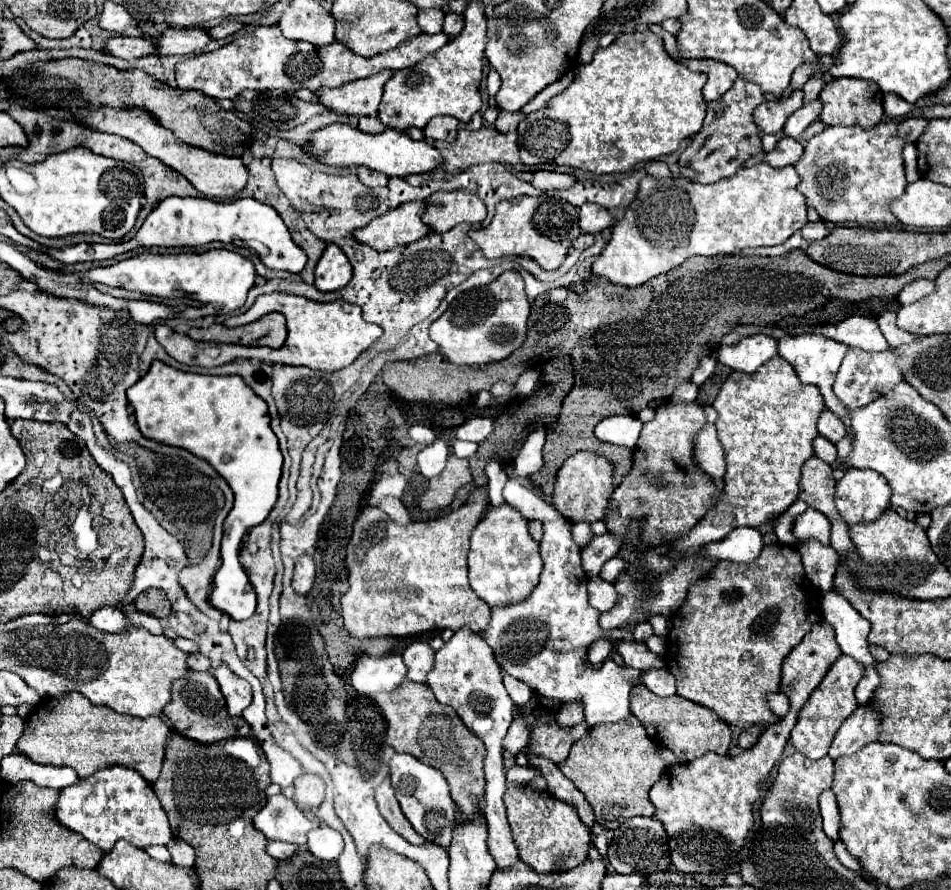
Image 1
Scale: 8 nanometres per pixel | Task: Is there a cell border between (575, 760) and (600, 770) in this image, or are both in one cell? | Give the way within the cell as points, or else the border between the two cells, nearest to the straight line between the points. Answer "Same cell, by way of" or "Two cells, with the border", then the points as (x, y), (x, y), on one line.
Same cell, by way of (588, 764)

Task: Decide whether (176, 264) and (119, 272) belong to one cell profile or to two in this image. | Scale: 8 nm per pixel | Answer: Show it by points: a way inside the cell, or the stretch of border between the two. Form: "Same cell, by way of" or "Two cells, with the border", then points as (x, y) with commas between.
Same cell, by way of (157, 269)

